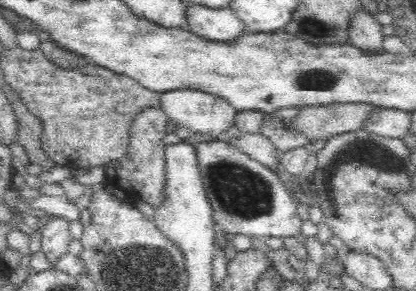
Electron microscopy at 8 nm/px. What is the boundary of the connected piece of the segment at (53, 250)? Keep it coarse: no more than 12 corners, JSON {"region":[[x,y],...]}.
{"region":[[48,217],[39,249],[50,266],[67,253],[69,222]]}

